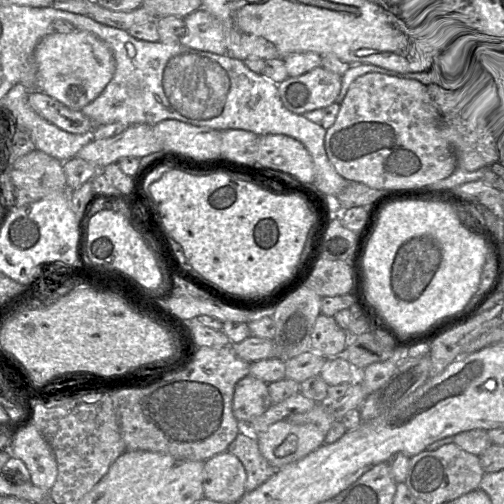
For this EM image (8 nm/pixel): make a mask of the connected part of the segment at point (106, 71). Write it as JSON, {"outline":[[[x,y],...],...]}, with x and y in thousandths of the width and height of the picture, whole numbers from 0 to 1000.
{"outline":[[[167,60],[95,67],[75,85],[67,107],[75,133],[73,177],[145,218],[161,218],[188,198],[228,145],[230,127],[216,91]]]}

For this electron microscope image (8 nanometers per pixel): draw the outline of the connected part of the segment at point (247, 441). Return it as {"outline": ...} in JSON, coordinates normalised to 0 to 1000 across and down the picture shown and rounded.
{"outline":[[[482,843],[466,873],[452,885],[450,897],[468,905],[488,933],[488,978],[506,972],[552,933],[520,905],[508,865],[486,853]]]}

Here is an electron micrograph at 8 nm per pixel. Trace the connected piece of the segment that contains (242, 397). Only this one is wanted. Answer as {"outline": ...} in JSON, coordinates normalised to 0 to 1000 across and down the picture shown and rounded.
{"outline":[[[498,744],[476,752],[464,772],[460,815],[476,839],[496,839],[538,806],[532,762]]]}

